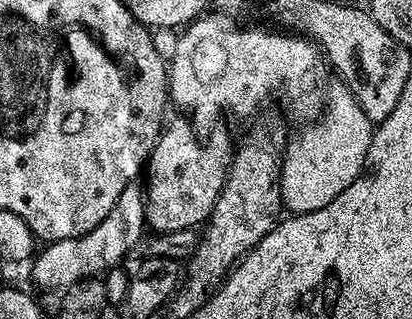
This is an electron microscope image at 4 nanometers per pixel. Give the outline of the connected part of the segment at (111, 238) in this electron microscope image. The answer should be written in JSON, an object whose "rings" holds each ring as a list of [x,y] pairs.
{"rings":[[[139,181],[126,184],[126,188],[122,188],[122,196],[118,196],[114,208],[110,208],[106,220],[102,220],[98,228],[90,228],[90,232],[77,238],[47,243],[35,255],[31,263],[33,280],[44,290],[60,292],[70,284],[81,282],[83,278],[95,278],[119,267],[123,263],[120,261],[139,247],[140,238],[146,232],[147,203],[145,187]]]}

